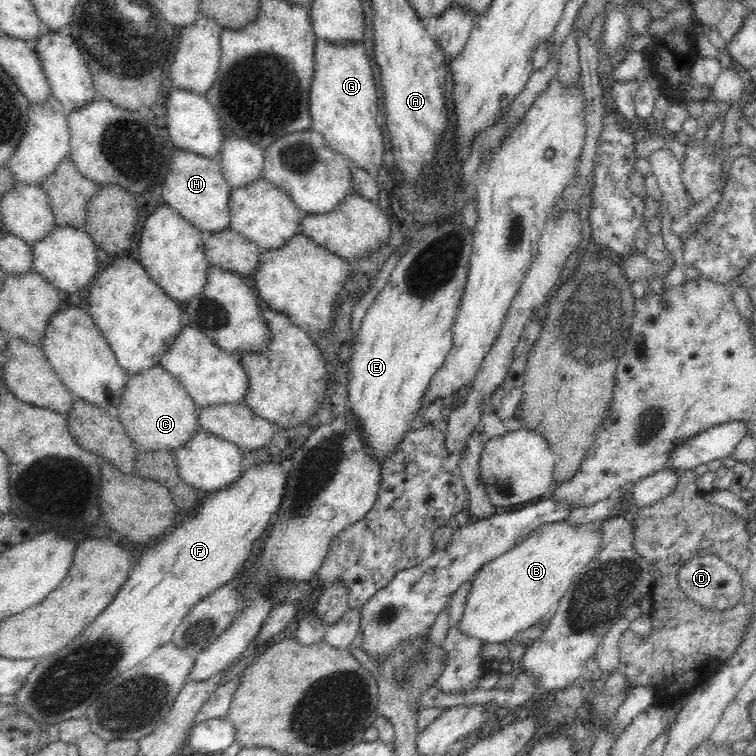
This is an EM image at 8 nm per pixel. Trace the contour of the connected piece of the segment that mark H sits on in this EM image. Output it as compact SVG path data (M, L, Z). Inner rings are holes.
M176 150L176 156L172 158L162 188L164 188L162 198L166 200L166 204L199 231L217 233L229 228L231 221L229 202L232 188L224 178L220 159L213 160L196 153Z

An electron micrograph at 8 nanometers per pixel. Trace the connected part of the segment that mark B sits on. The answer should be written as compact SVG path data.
M558 521L539 526L526 540L476 570L458 629L487 643L510 641L519 632L548 616L581 570L600 551L602 527L597 523L572 526Z

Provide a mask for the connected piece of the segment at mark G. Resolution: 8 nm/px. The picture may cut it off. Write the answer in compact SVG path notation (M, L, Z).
M324 39L315 40L315 71L312 77L311 89L309 92L309 111L311 114L311 129L319 132L327 140L328 146L330 146L332 150L336 150L340 153L350 162L350 164L376 174L376 170L380 168L384 156L382 131L380 131L380 124L376 121L376 118L378 118L378 89L376 89L374 74L372 73L372 68L370 67L370 57L366 55L366 49L364 49L361 42L348 41L347 43L328 43L328 41L324 41Z

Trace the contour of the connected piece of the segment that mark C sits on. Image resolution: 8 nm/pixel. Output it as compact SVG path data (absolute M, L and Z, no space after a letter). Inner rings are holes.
M161 366L129 376L119 408L119 421L128 437L140 445L141 451L176 452L201 431L198 425L199 409L174 379Z

